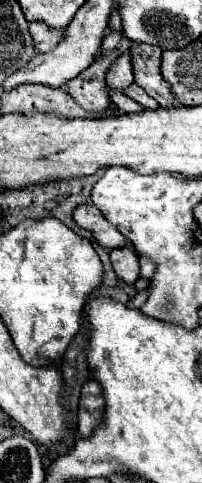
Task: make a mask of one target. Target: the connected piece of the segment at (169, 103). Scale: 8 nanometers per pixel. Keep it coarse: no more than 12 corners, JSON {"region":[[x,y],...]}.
{"region":[[158,46],[130,48],[134,82],[162,108],[174,106],[170,84],[162,78]]}

